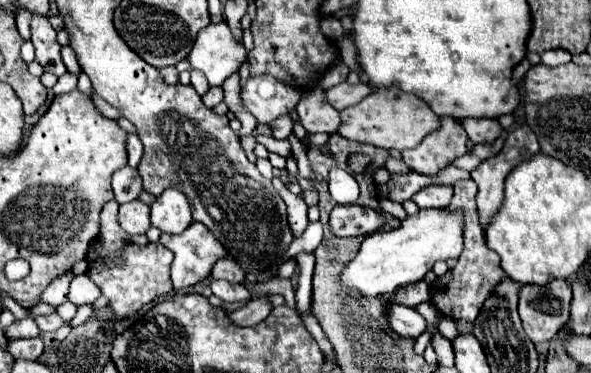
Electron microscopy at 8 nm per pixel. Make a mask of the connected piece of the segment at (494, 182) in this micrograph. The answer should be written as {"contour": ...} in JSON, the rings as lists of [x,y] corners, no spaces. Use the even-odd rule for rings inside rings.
{"contour":[[[523,124],[523,126],[515,128],[515,130],[507,136],[507,140],[505,140],[501,152],[499,152],[495,158],[483,160],[483,162],[471,172],[471,178],[473,178],[473,180],[477,182],[477,186],[479,186],[479,192],[477,192],[477,210],[479,210],[479,222],[481,222],[483,228],[489,224],[491,216],[493,216],[493,214],[499,210],[499,206],[501,206],[501,200],[503,200],[503,182],[505,182],[507,174],[509,174],[515,166],[519,166],[521,162],[525,162],[525,160],[529,160],[531,156],[535,156],[537,152],[539,152],[537,136],[533,134],[533,130],[531,130],[527,124]]]}

